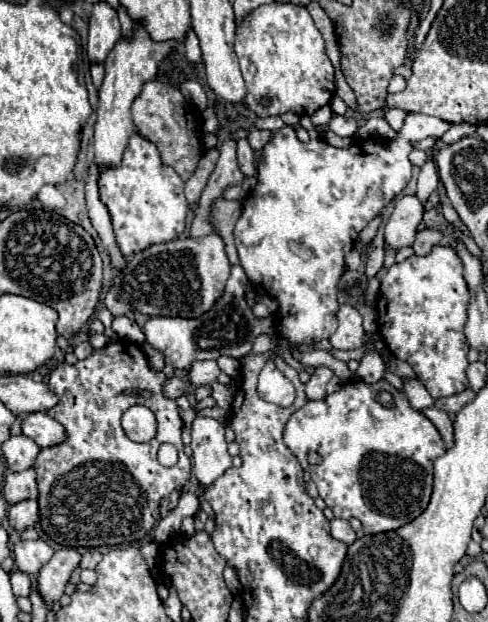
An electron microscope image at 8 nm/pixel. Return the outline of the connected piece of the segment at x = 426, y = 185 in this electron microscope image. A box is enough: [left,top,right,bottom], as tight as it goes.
[417,160,439,204]

